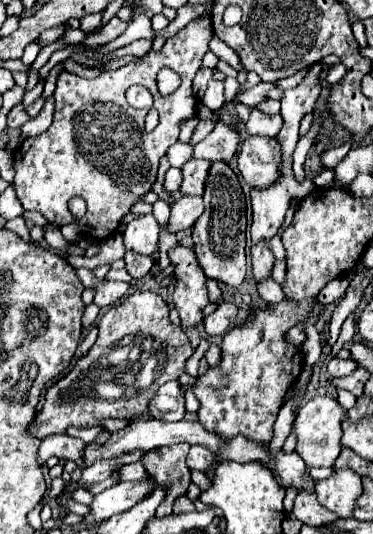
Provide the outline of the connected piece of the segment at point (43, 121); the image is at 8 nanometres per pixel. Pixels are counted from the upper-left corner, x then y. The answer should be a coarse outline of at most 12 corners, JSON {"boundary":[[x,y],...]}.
{"boundary":[[49,96],[39,116],[21,128],[21,138],[43,134],[53,120],[55,98]]}

